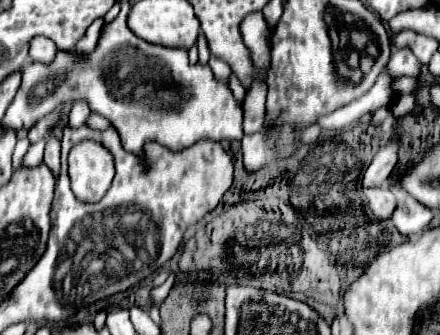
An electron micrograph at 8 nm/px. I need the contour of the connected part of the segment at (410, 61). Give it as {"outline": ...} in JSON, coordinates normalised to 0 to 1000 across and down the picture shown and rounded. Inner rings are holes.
{"outline":[[[914,143],[889,161],[880,191],[880,215],[898,215],[898,227],[934,227],[952,233],[957,227],[957,185],[930,143]]]}

